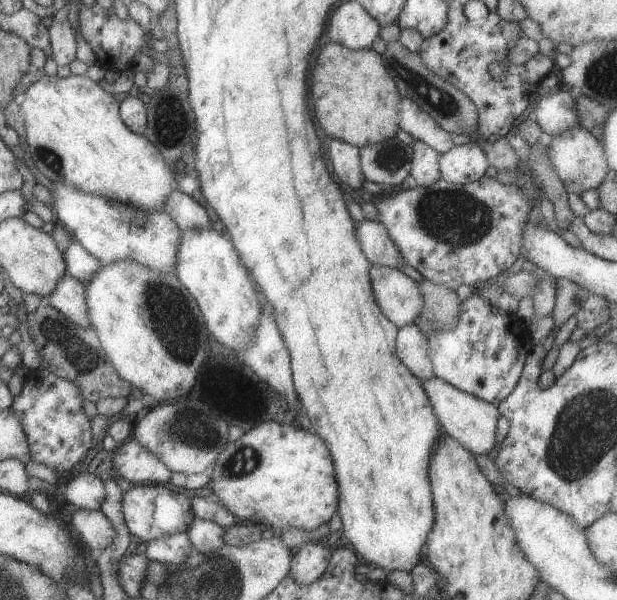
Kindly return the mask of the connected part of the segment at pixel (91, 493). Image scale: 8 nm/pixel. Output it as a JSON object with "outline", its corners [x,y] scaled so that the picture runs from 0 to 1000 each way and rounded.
{"outline":[[[144,787],[118,788],[104,808],[104,825],[110,843],[120,842],[123,847],[159,852],[169,835],[169,805],[162,797]]]}

